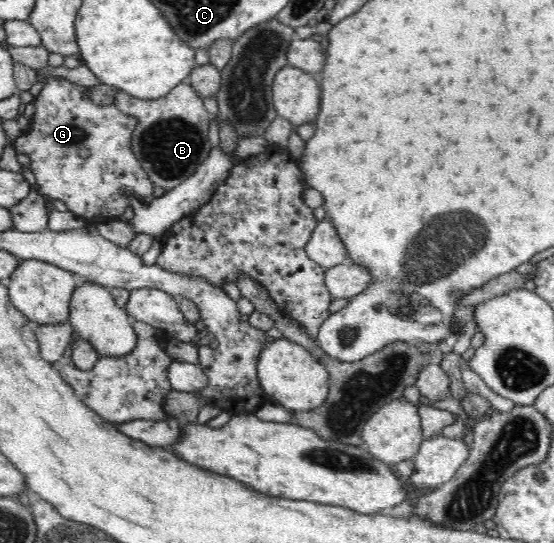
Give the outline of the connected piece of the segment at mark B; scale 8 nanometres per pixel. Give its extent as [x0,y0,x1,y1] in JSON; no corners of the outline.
[113,82,212,191]

